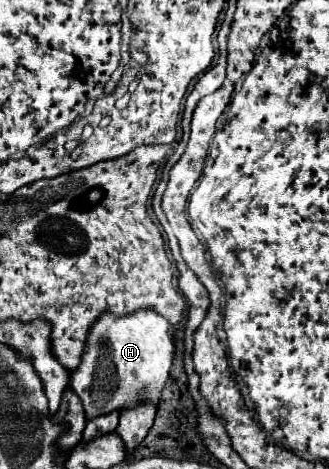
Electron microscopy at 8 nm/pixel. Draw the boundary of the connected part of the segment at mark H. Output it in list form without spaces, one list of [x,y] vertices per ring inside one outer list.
[[[139,309],[123,317],[103,313],[97,319],[91,327],[83,361],[71,377],[71,389],[77,393],[87,421],[111,411],[137,407],[141,403],[159,405],[173,361],[173,341],[167,331],[167,319],[149,309]]]

